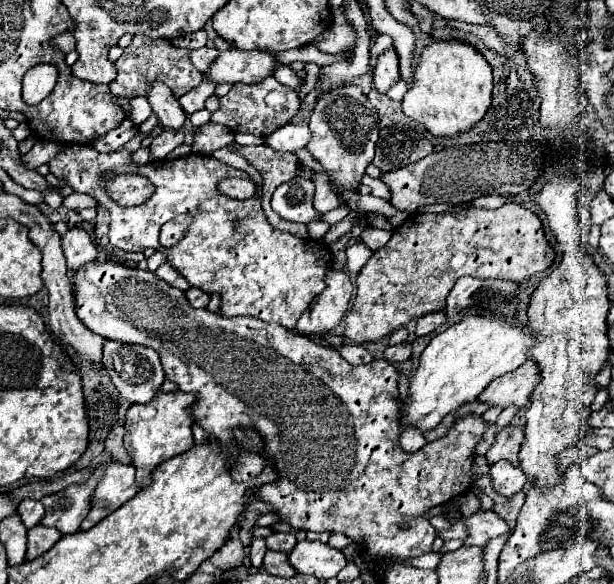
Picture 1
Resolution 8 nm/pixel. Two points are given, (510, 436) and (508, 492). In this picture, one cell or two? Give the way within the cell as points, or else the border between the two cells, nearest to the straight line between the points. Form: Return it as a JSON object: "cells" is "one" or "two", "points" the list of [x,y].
{"cells":"two","points":[[491,466],[495,465],[495,463],[498,463],[499,461],[504,460],[508,461],[509,463],[512,463],[514,466],[520,466]]}

